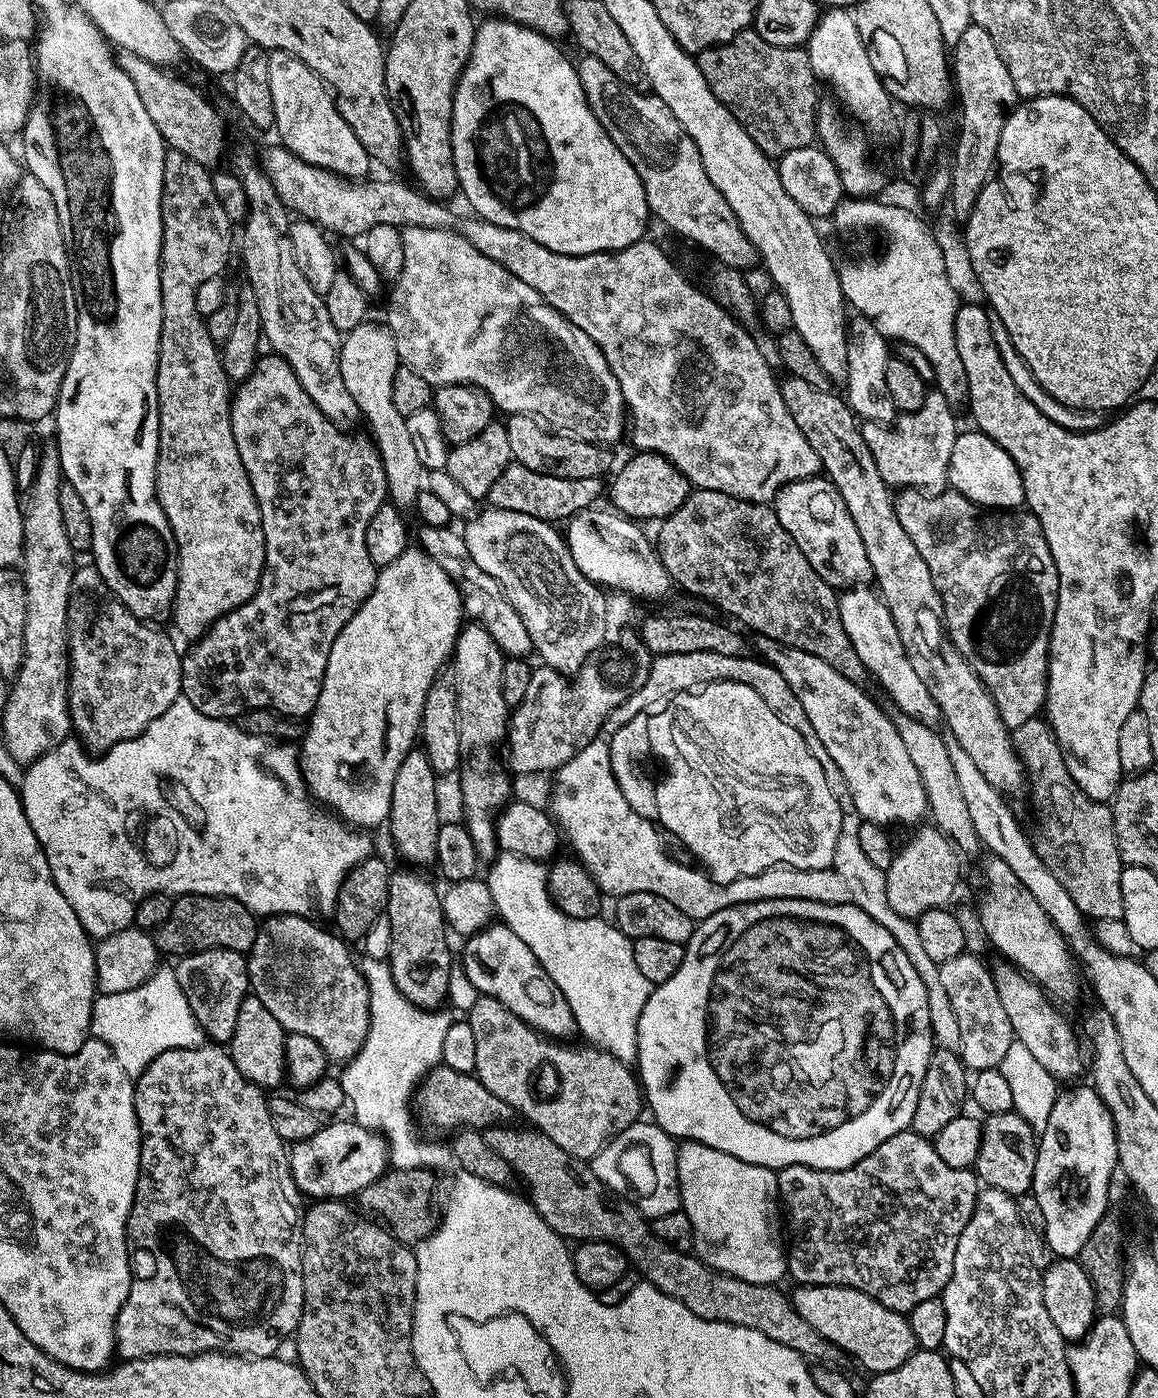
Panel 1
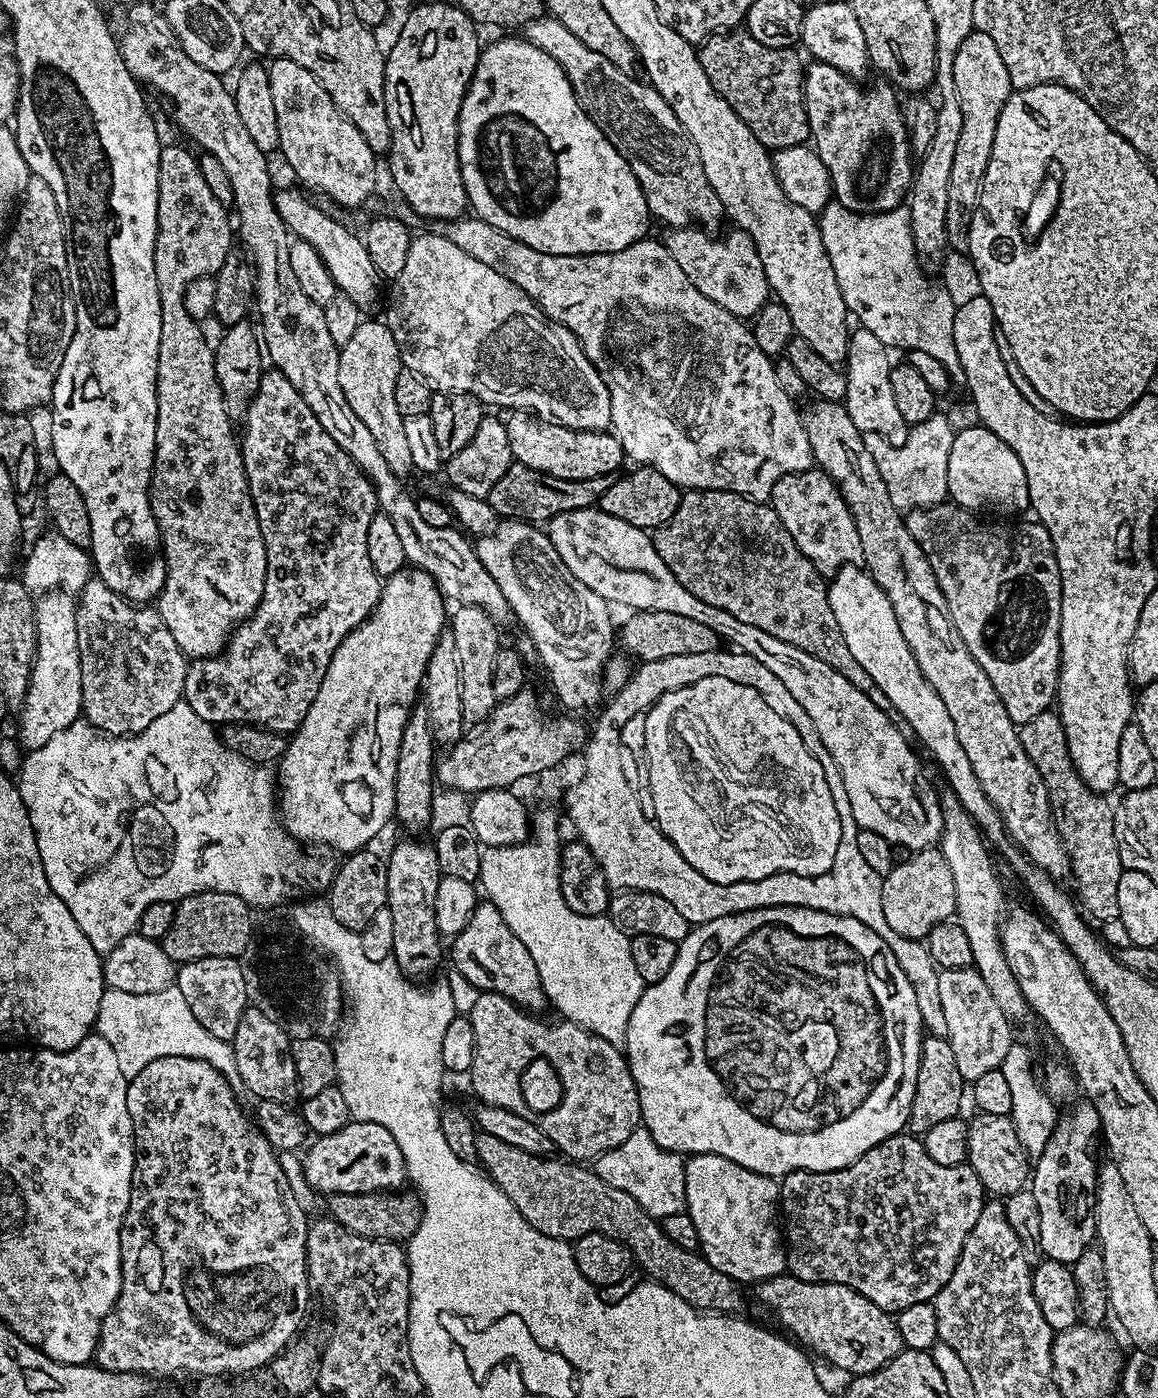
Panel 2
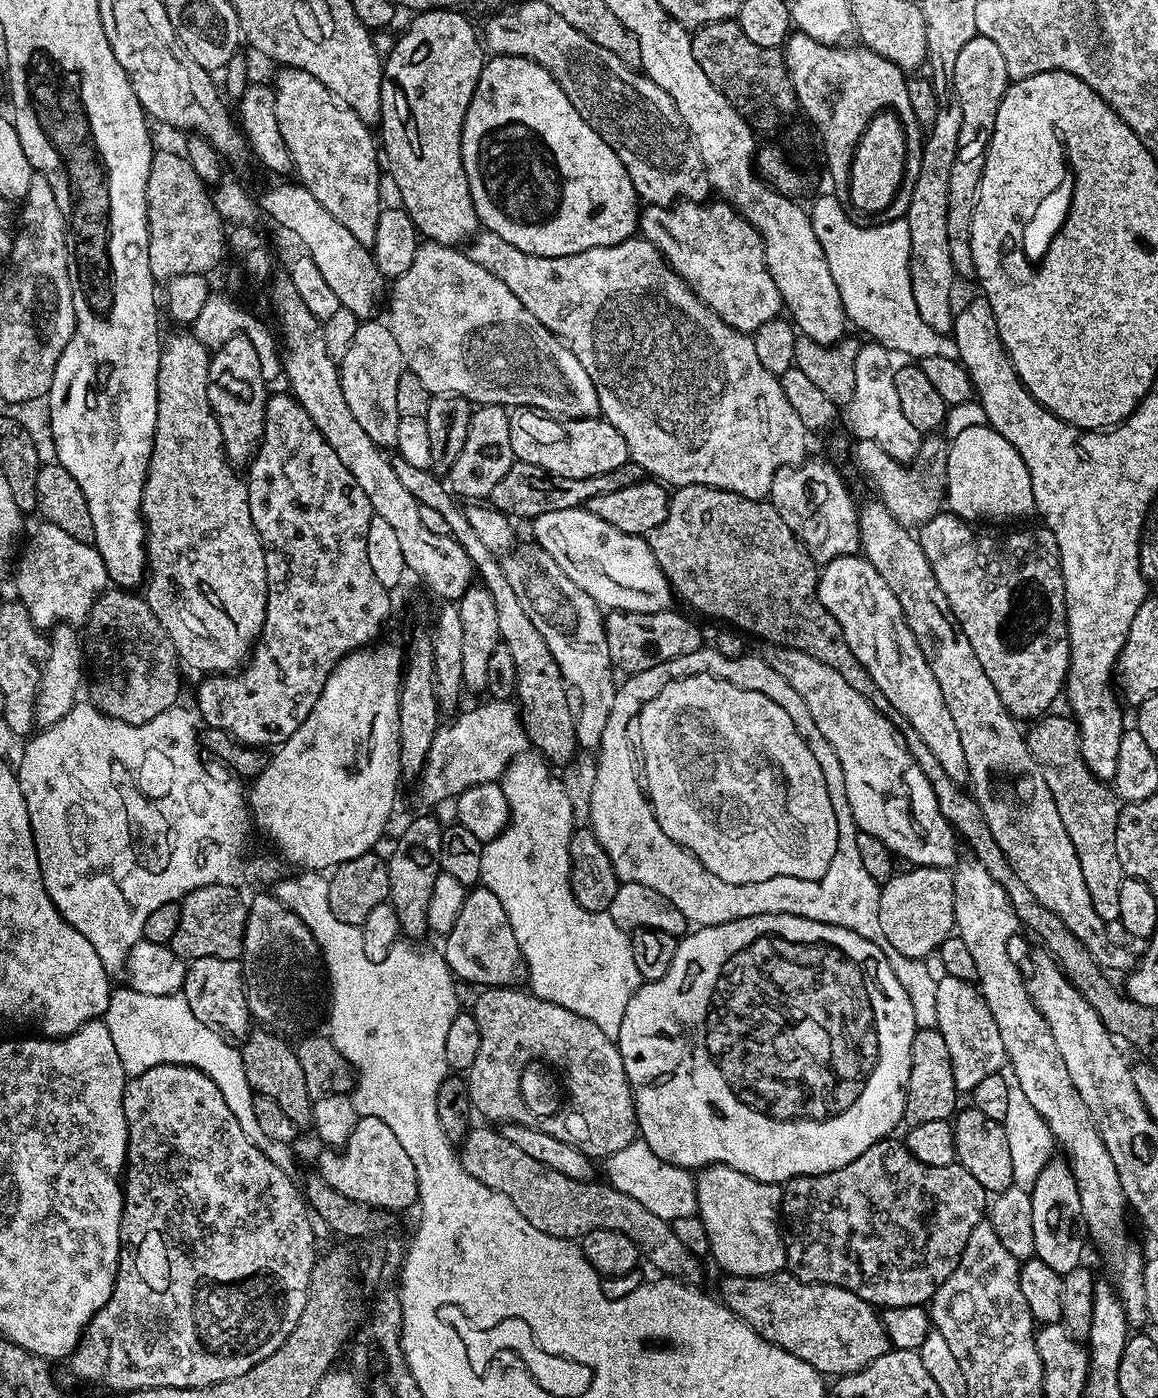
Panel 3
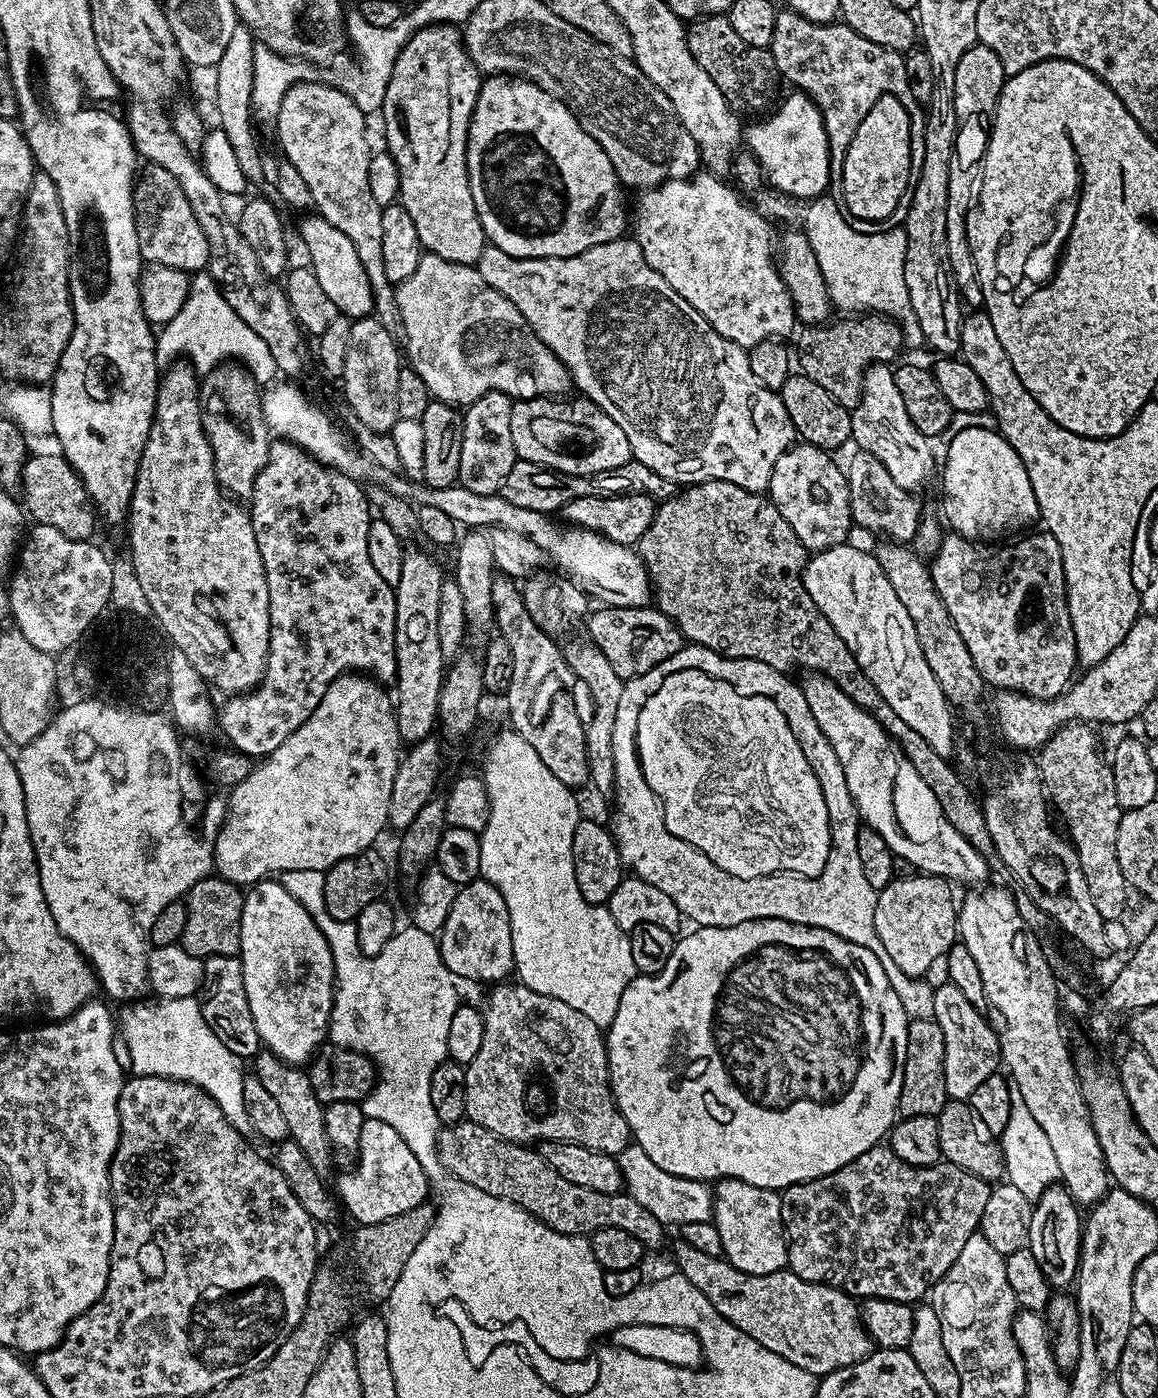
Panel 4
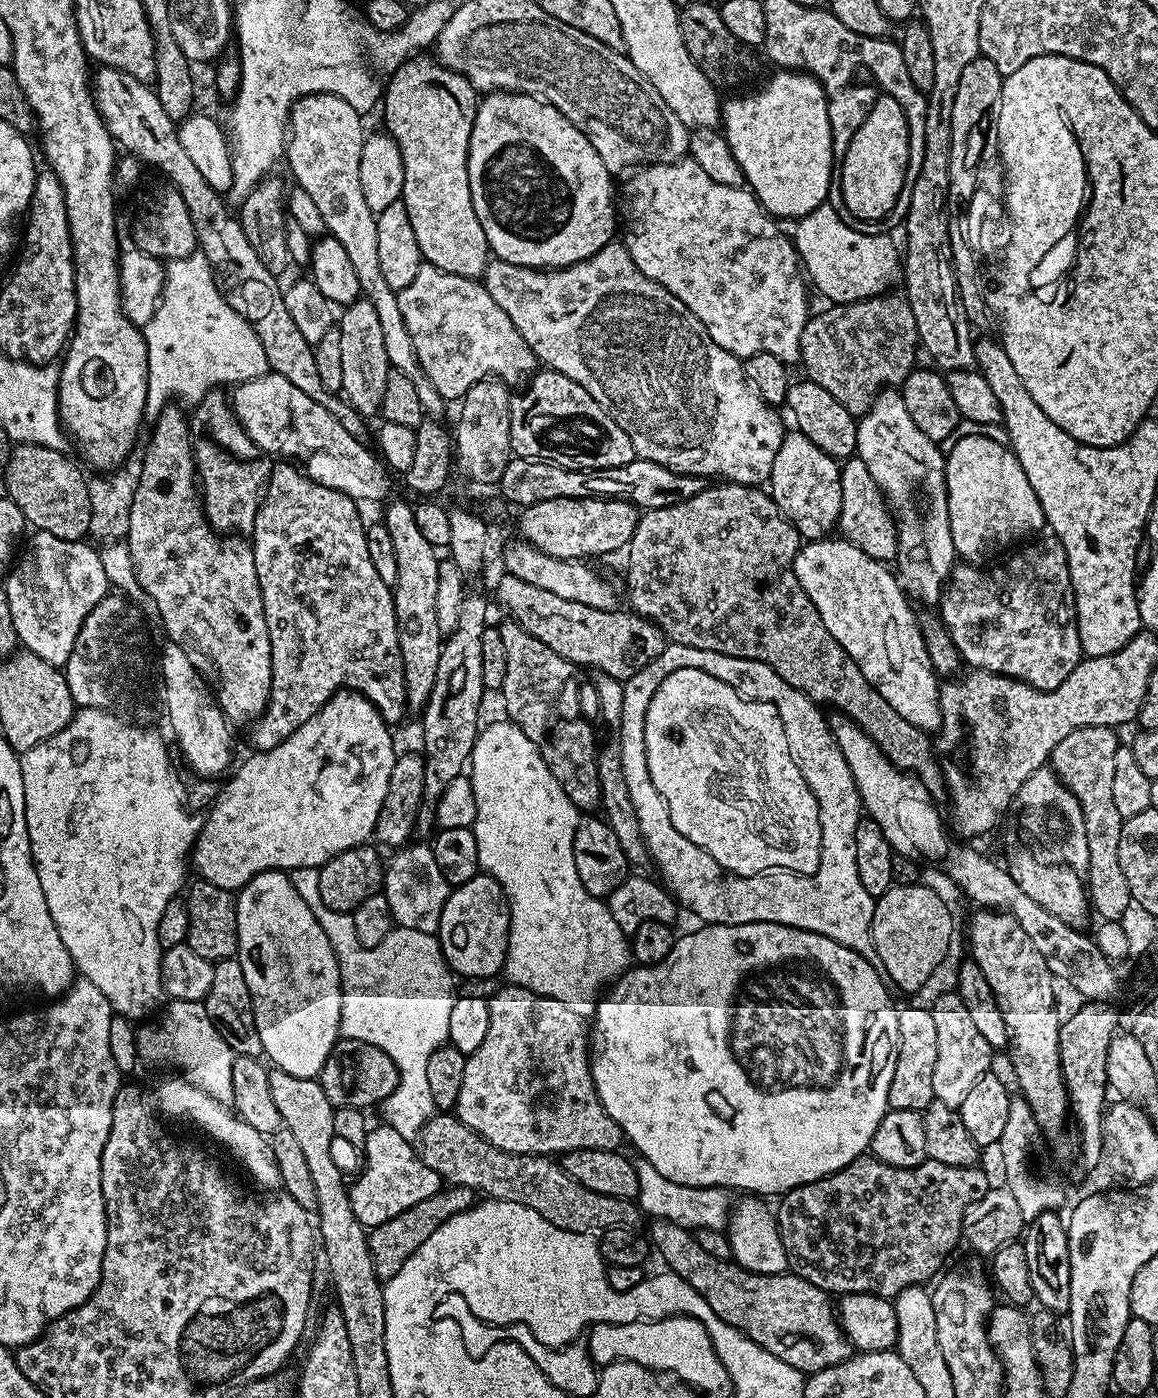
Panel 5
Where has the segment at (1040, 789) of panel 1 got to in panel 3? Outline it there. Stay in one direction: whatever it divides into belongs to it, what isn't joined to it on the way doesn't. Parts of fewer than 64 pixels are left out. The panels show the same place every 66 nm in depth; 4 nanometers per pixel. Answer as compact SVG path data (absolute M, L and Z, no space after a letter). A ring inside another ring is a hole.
M1052 715L1039 717L1033 723L1036 725L1027 729L1028 749L1042 770L1042 778L1046 778L1046 786L1050 786L1062 823L1077 851L1094 908L1104 921L1119 920L1118 890L1126 877L1116 849L1118 800L1113 789L1086 766L1080 753L1080 731L1076 729L1075 719Z

